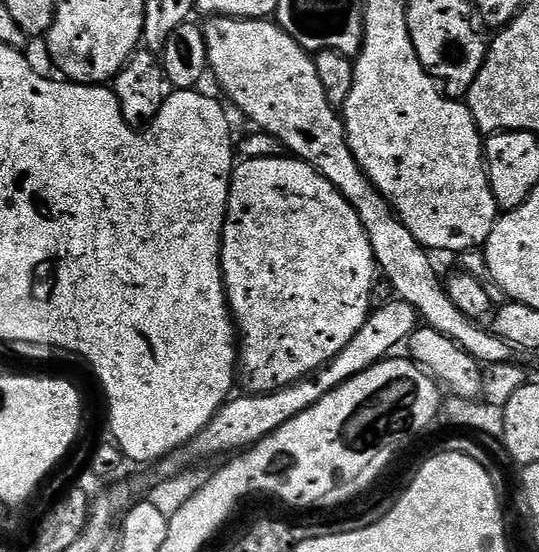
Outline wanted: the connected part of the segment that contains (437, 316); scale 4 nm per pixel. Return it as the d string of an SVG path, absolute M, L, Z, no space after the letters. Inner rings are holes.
M212 17L205 23L208 24L203 24L202 30L210 75L228 94L227 102L232 102L253 123L253 128L277 138L288 153L309 163L342 193L342 197L346 197L354 213L358 213L366 237L370 237L379 274L383 278L385 275L396 290L395 298L413 307L427 326L455 341L466 353L473 355L477 363L509 362L514 348L487 326L479 327L481 324L477 320L463 315L453 305L445 280L442 275L440 279L432 264L433 256L406 229L358 165L344 133L343 118L337 108L330 105L326 89L322 89L315 58L275 21Z

